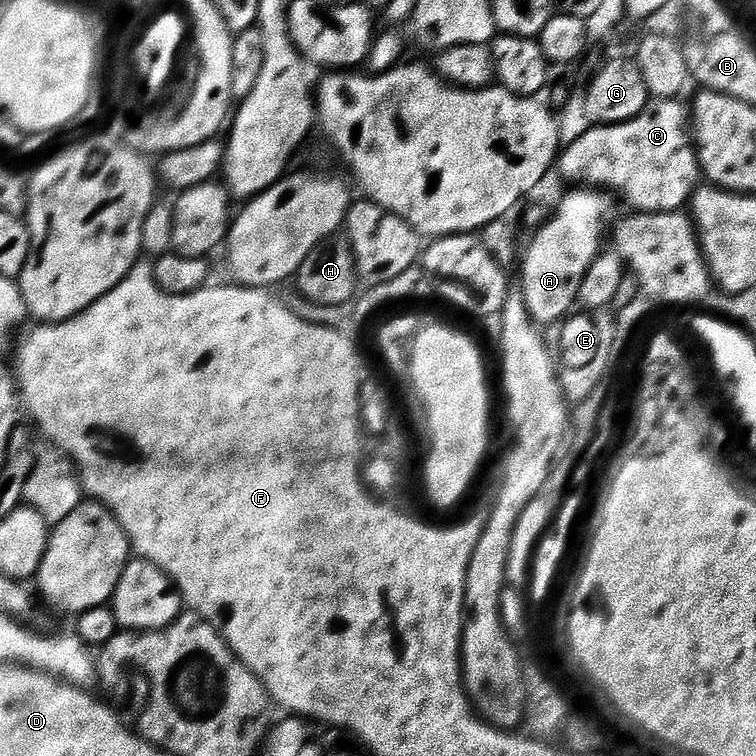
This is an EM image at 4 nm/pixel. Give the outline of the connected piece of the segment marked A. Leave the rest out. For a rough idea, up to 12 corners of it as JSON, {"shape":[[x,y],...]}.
{"shape":[[572,190],[523,249],[537,325],[573,311],[613,219],[611,195]]}

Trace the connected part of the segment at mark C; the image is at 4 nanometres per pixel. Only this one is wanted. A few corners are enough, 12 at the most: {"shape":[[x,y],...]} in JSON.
{"shape":[[656,98],[558,157],[572,186],[679,212],[702,184],[690,108]]}

